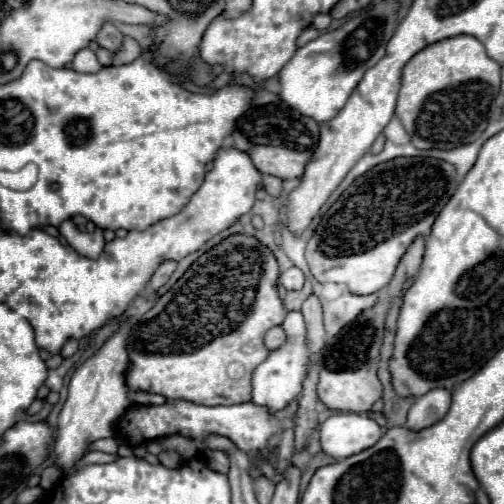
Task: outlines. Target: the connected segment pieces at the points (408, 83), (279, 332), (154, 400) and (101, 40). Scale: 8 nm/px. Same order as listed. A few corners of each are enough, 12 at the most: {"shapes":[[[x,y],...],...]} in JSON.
{"shapes":[[[468,34],[402,70],[396,116],[420,150],[482,136],[502,66]],[[280,326],[272,328],[264,338],[270,350],[286,342],[286,334]],[[132,392],[136,404],[164,404],[166,398],[150,392]],[[104,24],[96,42],[110,52],[118,52],[124,40],[112,24]]]}

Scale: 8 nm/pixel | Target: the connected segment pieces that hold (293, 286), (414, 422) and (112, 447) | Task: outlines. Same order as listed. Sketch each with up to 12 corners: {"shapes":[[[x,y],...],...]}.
{"shapes":[[[296,266],[280,274],[280,284],[286,290],[300,290],[304,274]],[[444,388],[420,396],[408,412],[412,432],[440,422],[452,394]],[[102,438],[88,446],[88,450],[116,454],[114,438]]]}

